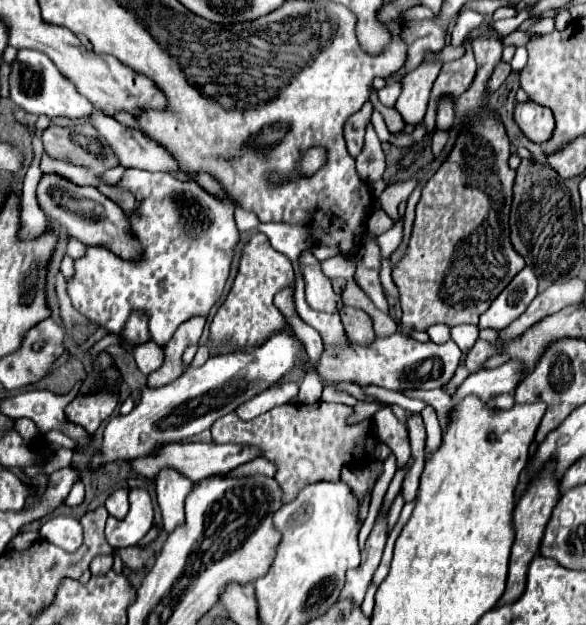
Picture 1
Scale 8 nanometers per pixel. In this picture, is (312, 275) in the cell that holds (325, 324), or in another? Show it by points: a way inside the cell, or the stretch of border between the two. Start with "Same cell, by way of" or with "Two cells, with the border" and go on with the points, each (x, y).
Two cells, with the border (300, 274), (304, 281), (304, 294), (306, 295), (307, 303), (315, 311), (327, 312), (328, 314), (339, 312)

